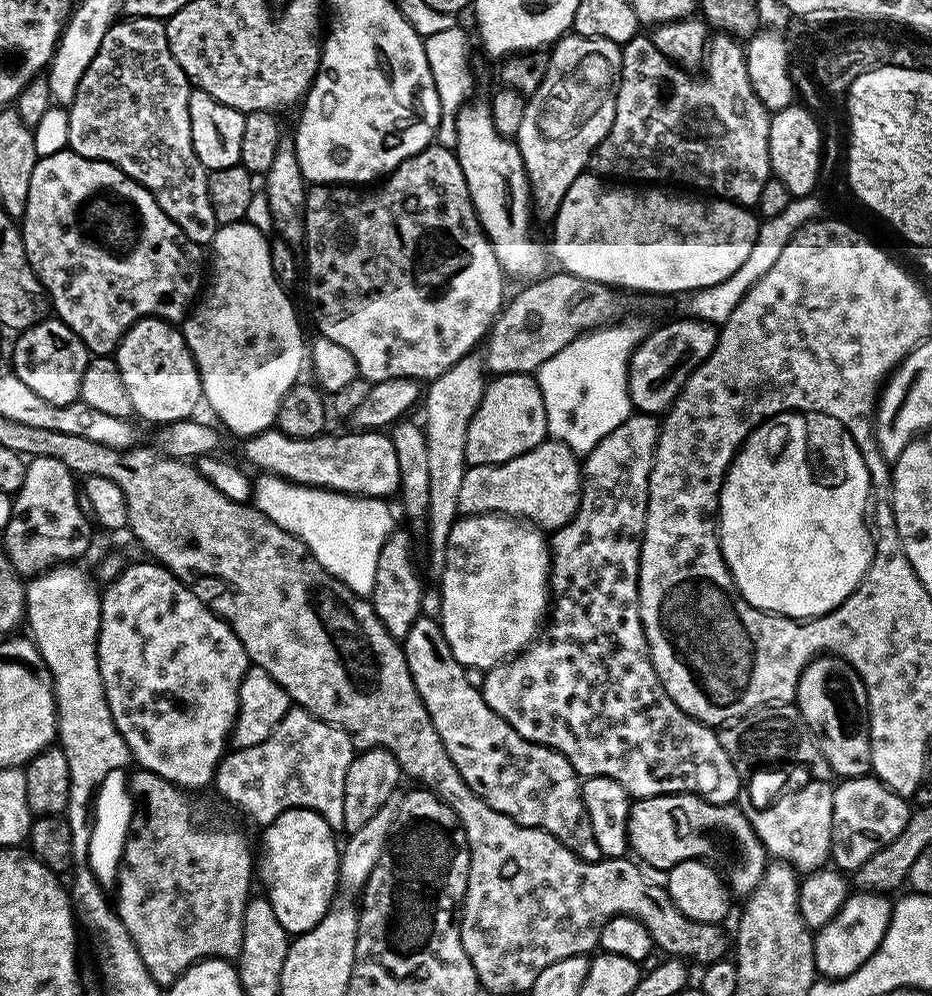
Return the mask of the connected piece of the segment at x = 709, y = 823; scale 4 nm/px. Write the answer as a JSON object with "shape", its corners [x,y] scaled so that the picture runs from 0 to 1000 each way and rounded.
{"shape":[[[724,795],[718,799],[693,799],[683,802],[681,806],[679,806],[676,817],[674,818],[674,850],[679,856],[682,854],[683,860],[681,859],[681,862],[683,864],[714,873],[721,871],[733,863],[754,863],[767,869],[769,872],[775,873],[775,879],[786,897],[795,896],[795,898],[802,898],[809,894],[809,890],[813,890],[813,886],[818,882],[821,871],[823,871],[826,866],[826,860],[824,856],[821,855],[818,845],[813,841],[813,837],[809,837],[807,827],[803,824],[802,818],[799,818],[797,814],[793,815],[790,810],[791,808],[789,806],[767,807],[766,805],[758,805],[753,800],[742,798],[741,795]]]}

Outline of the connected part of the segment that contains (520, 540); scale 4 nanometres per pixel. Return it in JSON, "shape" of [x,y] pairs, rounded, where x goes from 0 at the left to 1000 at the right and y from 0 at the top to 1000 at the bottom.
{"shape":[[[535,516],[521,518],[498,518],[490,521],[489,526],[483,532],[481,550],[479,551],[479,568],[471,577],[472,582],[472,614],[470,621],[474,629],[474,637],[483,649],[483,657],[487,657],[489,664],[500,671],[526,672],[532,667],[540,667],[542,663],[562,654],[572,643],[580,638],[582,628],[590,614],[590,546],[585,535],[570,524],[563,524],[558,520],[546,520]]]}

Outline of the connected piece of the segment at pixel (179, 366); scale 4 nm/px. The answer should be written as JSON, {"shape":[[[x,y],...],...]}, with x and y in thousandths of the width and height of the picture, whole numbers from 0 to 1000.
{"shape":[[[156,319],[143,325],[129,341],[122,360],[127,371],[131,371],[131,384],[135,384],[147,419],[166,428],[186,426],[188,422],[203,421],[209,415],[206,413],[217,406],[215,370],[210,368],[196,332],[188,324]]]}

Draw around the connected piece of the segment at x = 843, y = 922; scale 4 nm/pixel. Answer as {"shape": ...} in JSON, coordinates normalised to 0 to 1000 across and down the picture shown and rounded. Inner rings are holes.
{"shape":[[[915,895],[903,914],[899,914],[899,918],[895,918],[895,922],[891,922],[891,926],[874,937],[873,966],[877,977],[889,984],[902,984],[916,978],[916,974],[921,974],[921,970],[925,970],[925,966],[932,964],[938,954],[942,954],[955,930],[957,910],[958,905],[952,899]]]}

